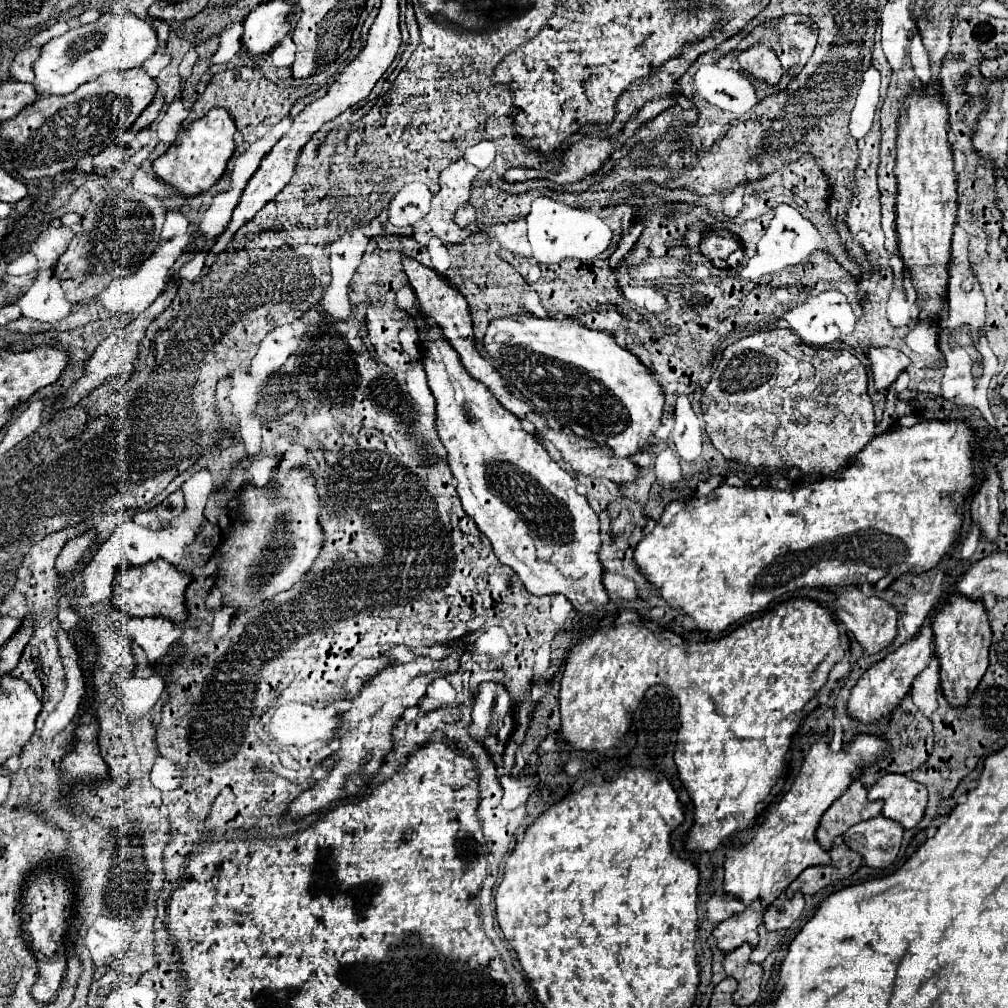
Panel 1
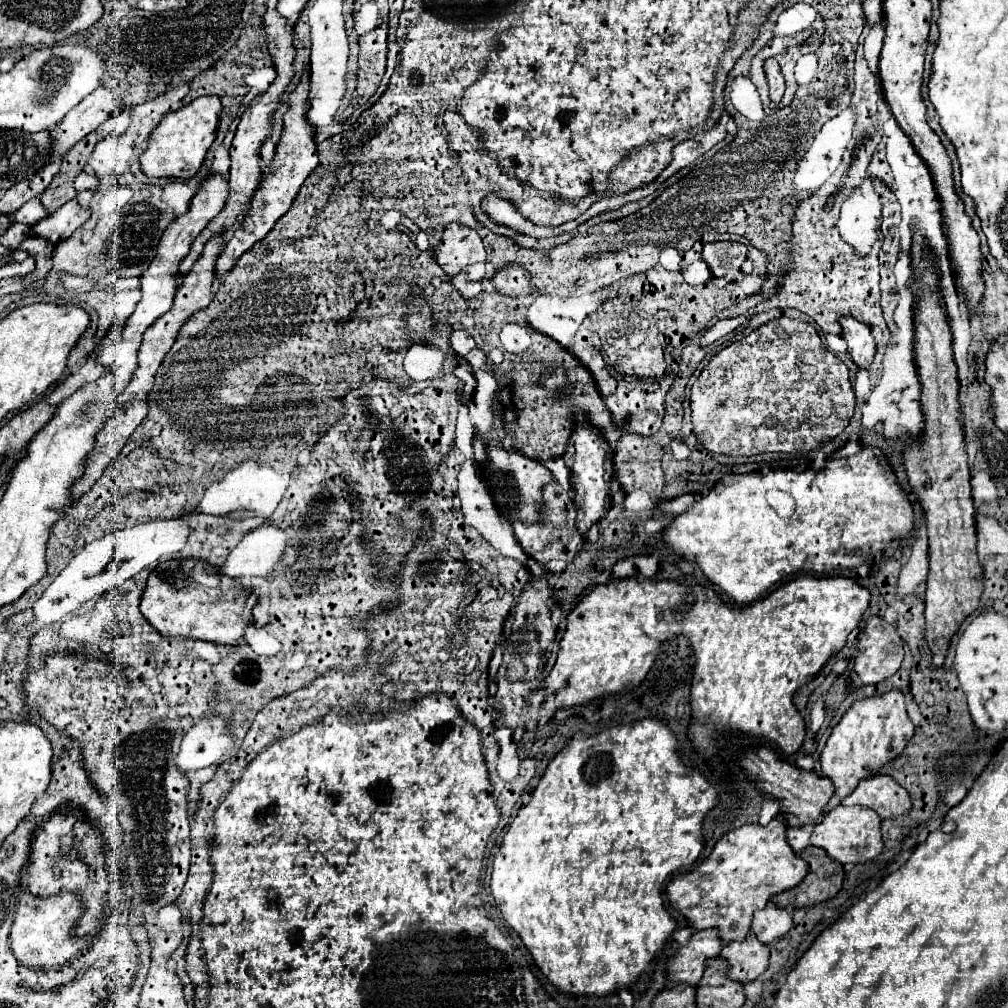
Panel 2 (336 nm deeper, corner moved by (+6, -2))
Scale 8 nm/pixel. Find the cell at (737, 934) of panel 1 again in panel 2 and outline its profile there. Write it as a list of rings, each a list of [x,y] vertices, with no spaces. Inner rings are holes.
[[[708,928],[694,932],[690,942],[678,950],[678,954],[668,964],[668,978],[672,982],[698,984],[706,968],[706,960],[718,958],[722,950],[722,940],[718,928]]]

